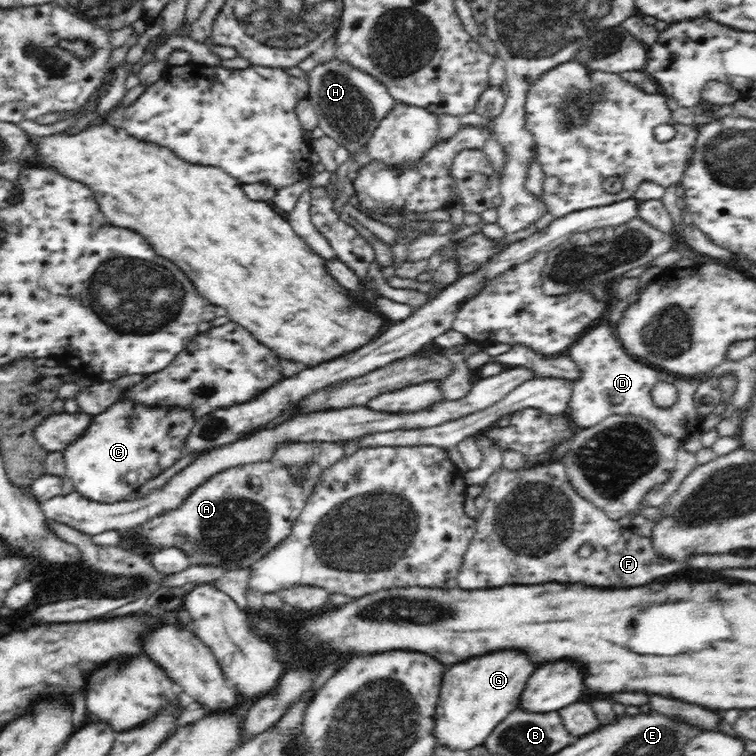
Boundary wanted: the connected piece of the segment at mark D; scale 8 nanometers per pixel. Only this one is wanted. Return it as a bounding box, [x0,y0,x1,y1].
[566,319,702,441]

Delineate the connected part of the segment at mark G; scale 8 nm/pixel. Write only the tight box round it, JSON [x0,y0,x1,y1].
[433,650,536,751]

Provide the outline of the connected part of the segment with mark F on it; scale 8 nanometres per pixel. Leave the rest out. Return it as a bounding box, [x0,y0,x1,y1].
[455,460,678,590]

